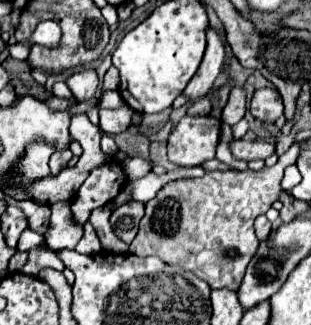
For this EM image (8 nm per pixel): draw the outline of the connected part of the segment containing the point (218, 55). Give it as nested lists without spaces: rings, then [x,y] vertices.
[[[208,26],[204,60],[202,60],[200,68],[196,70],[196,76],[192,76],[192,80],[188,82],[188,86],[184,90],[184,94],[190,96],[190,100],[198,100],[210,92],[218,74],[222,72],[224,56],[226,56],[226,50],[224,50],[224,42],[222,42],[218,30]]]

